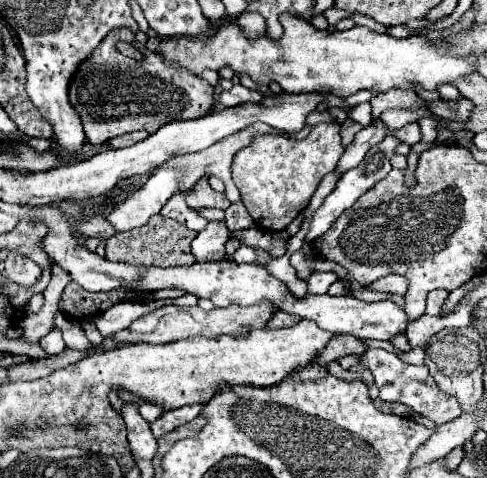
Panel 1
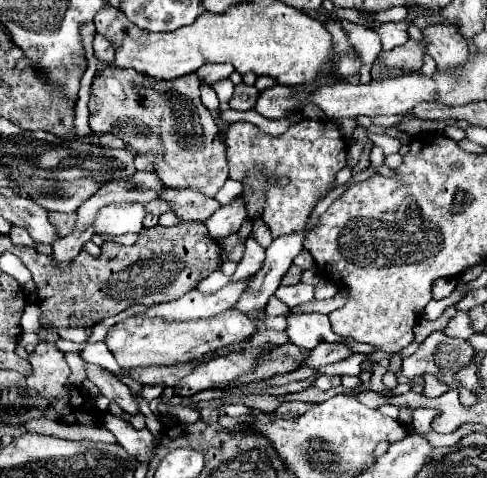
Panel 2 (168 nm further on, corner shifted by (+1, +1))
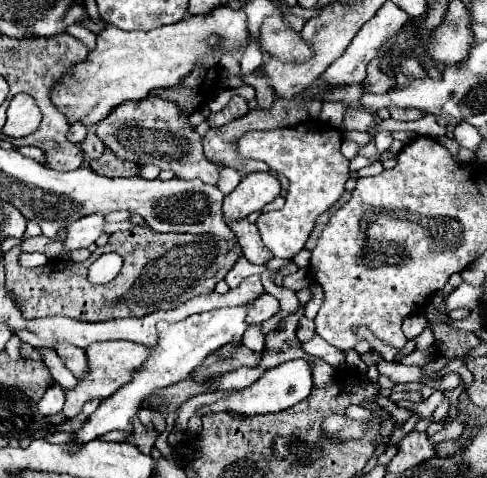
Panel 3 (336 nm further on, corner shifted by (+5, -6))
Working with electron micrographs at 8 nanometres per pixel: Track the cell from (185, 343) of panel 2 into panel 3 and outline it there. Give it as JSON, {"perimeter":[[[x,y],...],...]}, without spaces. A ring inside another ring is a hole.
{"perimeter":[[[108,340],[108,342],[92,344],[84,352],[90,358],[90,376],[86,376],[86,380],[78,380],[78,384],[72,390],[64,388],[64,396],[66,396],[64,414],[68,418],[80,414],[84,402],[92,400],[92,398],[104,400],[104,398],[112,396],[120,386],[124,386],[132,378],[134,368],[138,368],[148,358],[150,348],[144,348],[142,344],[134,344],[134,342],[128,342],[128,340]]]}

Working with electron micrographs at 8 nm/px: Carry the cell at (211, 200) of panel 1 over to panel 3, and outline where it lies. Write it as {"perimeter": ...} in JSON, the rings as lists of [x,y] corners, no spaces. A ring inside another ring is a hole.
{"perimeter":[[[152,98],[138,102],[124,102],[106,120],[96,124],[98,138],[122,160],[132,160],[140,166],[154,164],[162,170],[174,170],[178,178],[200,178],[206,184],[218,182],[218,166],[212,166],[202,152],[202,138],[188,124],[188,116],[172,102]]]}

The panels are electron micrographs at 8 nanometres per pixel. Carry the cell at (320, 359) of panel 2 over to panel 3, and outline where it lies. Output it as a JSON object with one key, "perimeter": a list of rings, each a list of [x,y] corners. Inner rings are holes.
{"perimeter":[[[292,360],[292,362],[284,362],[276,368],[266,370],[252,386],[248,386],[244,390],[238,390],[238,392],[230,394],[228,398],[220,398],[212,404],[206,404],[206,406],[198,408],[198,414],[206,416],[206,414],[212,414],[212,412],[236,412],[236,414],[244,414],[244,416],[254,416],[254,414],[282,412],[284,408],[292,408],[294,404],[308,398],[310,390],[312,390],[310,364],[306,360]]]}

